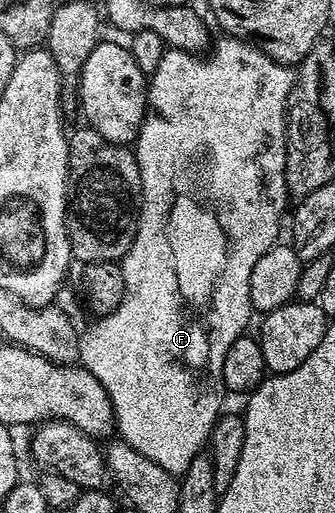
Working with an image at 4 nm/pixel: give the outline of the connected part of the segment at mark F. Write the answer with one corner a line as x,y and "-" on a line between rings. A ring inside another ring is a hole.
221,35
221,38
212,42
211,48
207,55
198,55
196,53
188,53
185,50
177,50
166,48
163,59
159,59
159,67
155,70
147,81
147,92
145,95
145,114
143,115
143,123
139,127
139,135
135,142
135,152
137,155
137,162
139,163
139,171
141,172
141,208
137,218
137,234
131,243
131,247
125,256
121,258
119,264
123,273
123,291
122,301
115,307
113,313
109,313
97,319
97,322
90,327
89,330
80,334
79,340
81,342
81,355
79,358
80,364
91,375
95,375
95,379
99,379
99,383
103,383
103,387
107,391
107,395
113,404
113,419
115,422
116,432
119,434
120,440
129,444
135,451
139,451
139,455
147,455
147,459
151,459
151,463
159,463
159,467
163,467
163,471
174,475
180,475
187,471
187,467
191,467
191,459
195,459
206,448
209,435
213,432
213,425
216,423
219,414
222,412
221,404
227,398
227,390
225,381
221,377
223,375
223,359
227,355
227,350
231,347
231,343
235,343
235,339
239,339
246,332
245,329
249,325
249,316
254,316
255,310
251,303
251,270
254,269
255,263
259,263
259,259
263,259
263,255
267,255
267,251
272,249
274,245
278,244
281,233
281,216
285,213
285,204
291,201
291,194
287,183
285,182
285,115
289,107
289,93
293,89
295,80
295,73
290,66
281,65
278,61
273,61
269,56
258,49
256,45
242,41
239,37
231,37
228,35
-
189,241
197,241
197,257
201,260
201,265
205,269
213,269
213,274
210,275
209,281
213,284
213,290
209,293
209,310
206,313
185,313
185,248
188,247

